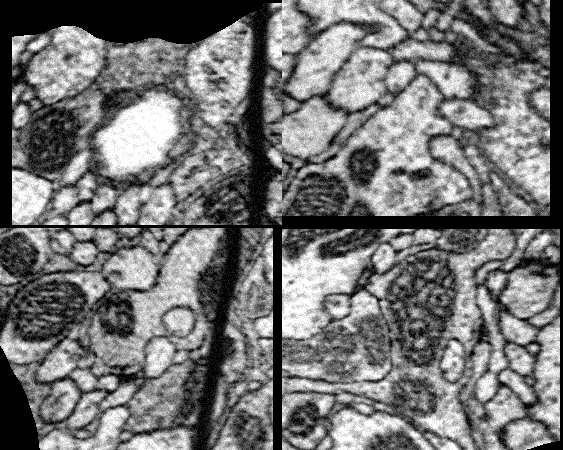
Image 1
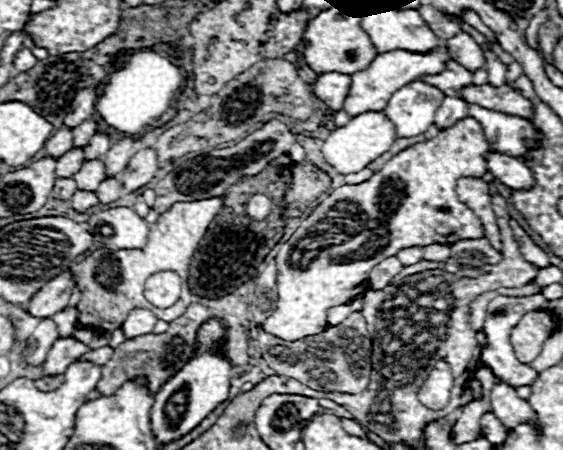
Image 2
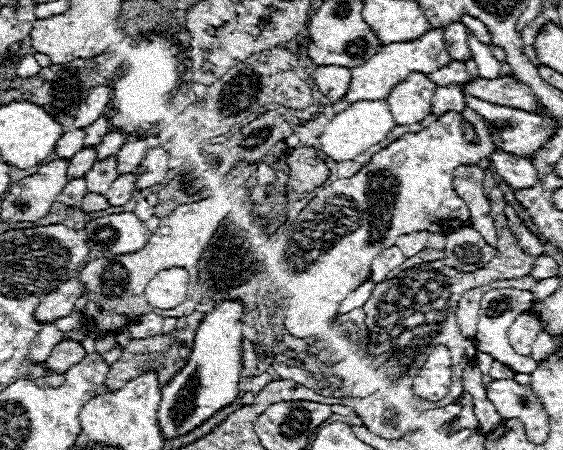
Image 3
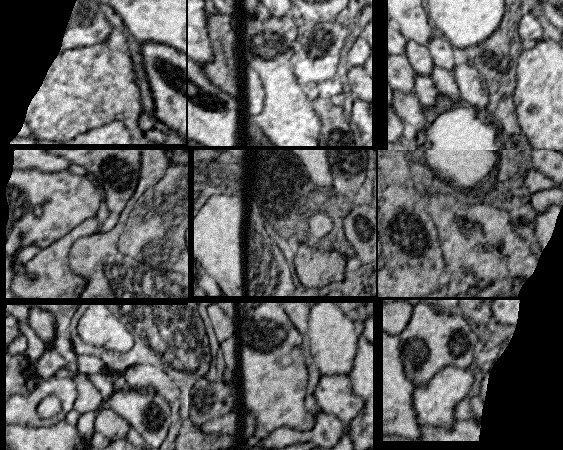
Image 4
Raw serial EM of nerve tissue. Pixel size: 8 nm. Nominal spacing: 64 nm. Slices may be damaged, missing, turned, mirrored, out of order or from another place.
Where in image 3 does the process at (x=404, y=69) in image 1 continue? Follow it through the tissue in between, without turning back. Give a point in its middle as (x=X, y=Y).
(x=447, y=99)

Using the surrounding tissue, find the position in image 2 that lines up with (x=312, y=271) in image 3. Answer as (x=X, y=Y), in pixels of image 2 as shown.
(x=309, y=280)

